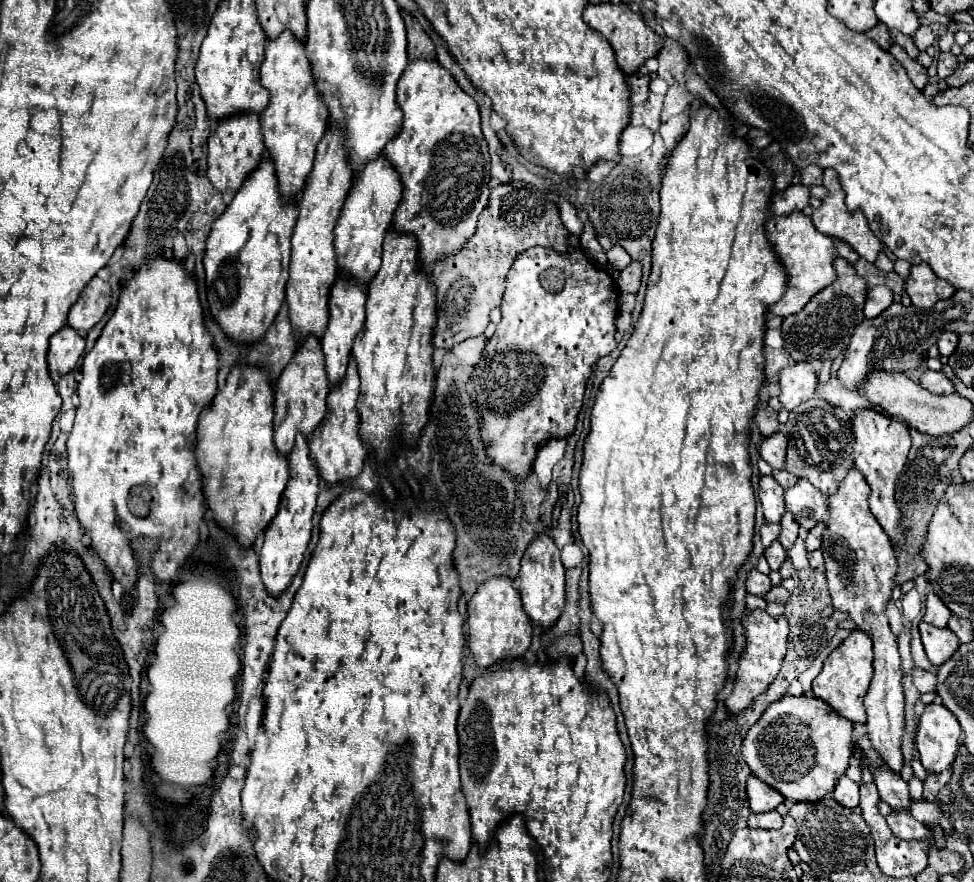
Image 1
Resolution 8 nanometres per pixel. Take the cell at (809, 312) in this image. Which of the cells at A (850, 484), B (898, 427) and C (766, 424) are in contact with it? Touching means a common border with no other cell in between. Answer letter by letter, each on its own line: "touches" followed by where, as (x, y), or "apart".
A: apart
B: apart
C: apart

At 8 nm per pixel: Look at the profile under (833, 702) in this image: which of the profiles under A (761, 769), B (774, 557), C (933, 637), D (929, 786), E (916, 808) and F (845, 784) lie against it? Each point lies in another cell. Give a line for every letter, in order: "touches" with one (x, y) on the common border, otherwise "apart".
A: touches (830, 710)
B: apart
C: apart
D: apart
E: apart
F: apart

